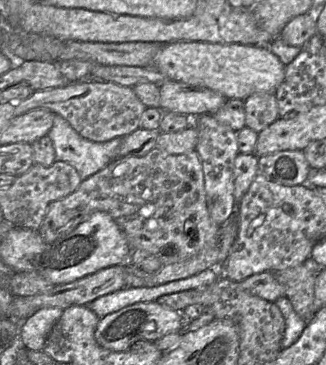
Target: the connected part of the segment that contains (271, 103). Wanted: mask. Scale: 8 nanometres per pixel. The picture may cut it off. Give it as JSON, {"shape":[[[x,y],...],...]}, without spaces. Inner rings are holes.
{"shape":[[[256,93],[245,101],[246,127],[263,131],[279,118],[275,93]]]}

